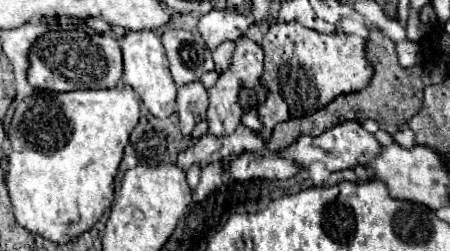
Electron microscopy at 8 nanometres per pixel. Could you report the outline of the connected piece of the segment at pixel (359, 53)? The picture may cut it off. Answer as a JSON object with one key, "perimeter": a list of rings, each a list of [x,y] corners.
{"perimeter":[[[300,22],[272,24],[262,40],[266,54],[264,80],[268,84],[268,98],[264,104],[254,106],[262,122],[262,136],[270,138],[276,124],[290,118],[314,114],[340,94],[350,94],[366,88],[374,70],[366,58],[364,46],[364,38],[344,32],[320,34],[312,28],[302,26]]]}

